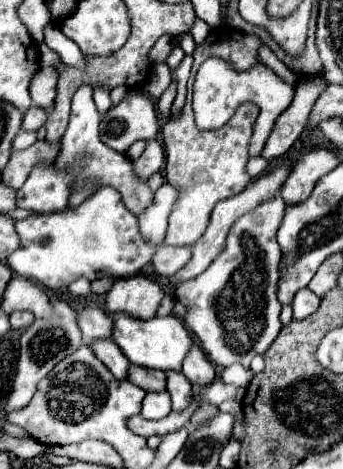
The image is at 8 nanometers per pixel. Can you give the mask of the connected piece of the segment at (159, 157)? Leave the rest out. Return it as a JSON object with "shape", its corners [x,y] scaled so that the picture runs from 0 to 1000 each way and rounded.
{"shape":[[[434,301],[423,326],[388,343],[394,365],[405,373],[417,373],[417,382],[440,377],[452,365],[464,365],[475,356],[481,343],[481,326],[475,326],[475,309],[464,301]]]}

